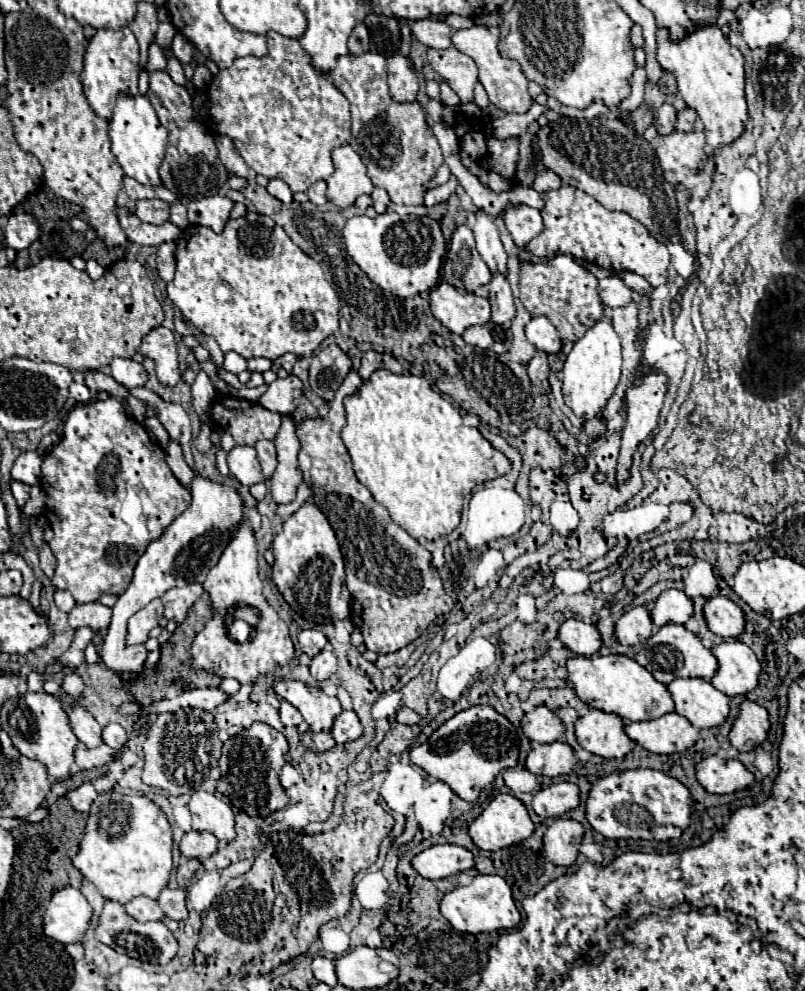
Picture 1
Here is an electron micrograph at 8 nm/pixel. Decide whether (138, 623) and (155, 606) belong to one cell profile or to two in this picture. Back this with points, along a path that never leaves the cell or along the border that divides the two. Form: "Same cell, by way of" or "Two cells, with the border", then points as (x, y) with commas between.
Same cell, by way of (142, 618)

